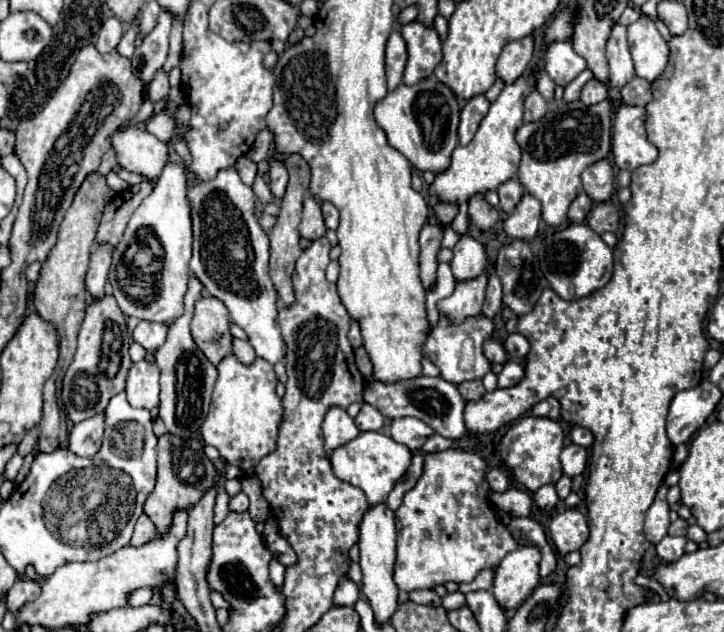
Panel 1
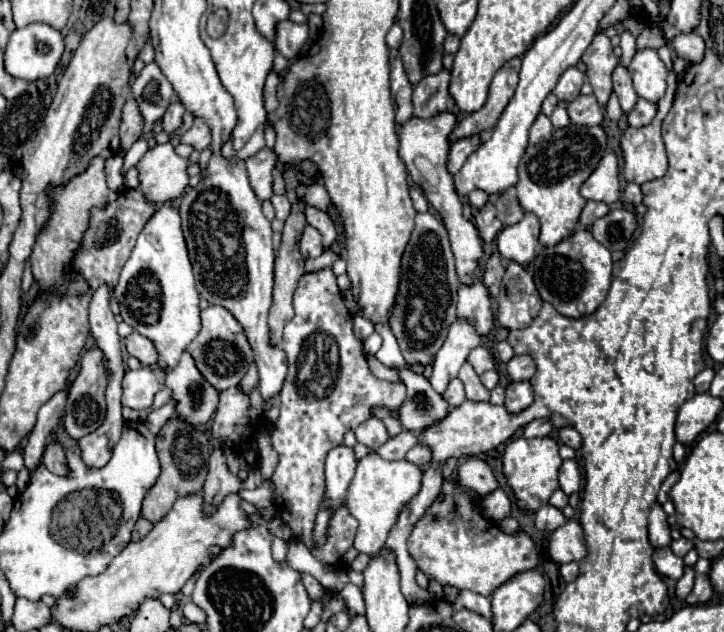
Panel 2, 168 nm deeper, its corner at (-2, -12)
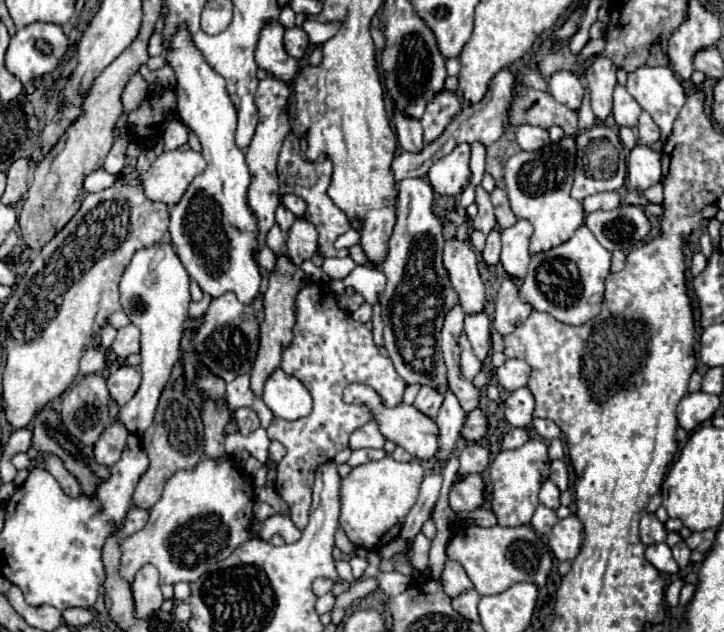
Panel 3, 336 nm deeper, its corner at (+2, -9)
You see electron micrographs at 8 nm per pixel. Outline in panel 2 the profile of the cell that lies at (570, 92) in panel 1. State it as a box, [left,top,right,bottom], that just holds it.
[551,106,569,128]

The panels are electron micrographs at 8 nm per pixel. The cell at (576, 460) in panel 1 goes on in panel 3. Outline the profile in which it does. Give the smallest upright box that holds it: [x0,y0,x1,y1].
[549,461,569,491]

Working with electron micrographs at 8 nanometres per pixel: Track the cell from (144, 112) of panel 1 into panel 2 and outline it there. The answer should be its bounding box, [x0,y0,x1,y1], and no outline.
[121,98,143,156]

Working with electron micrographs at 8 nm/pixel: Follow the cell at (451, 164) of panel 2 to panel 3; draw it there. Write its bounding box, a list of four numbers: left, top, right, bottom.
[427,145,469,195]

